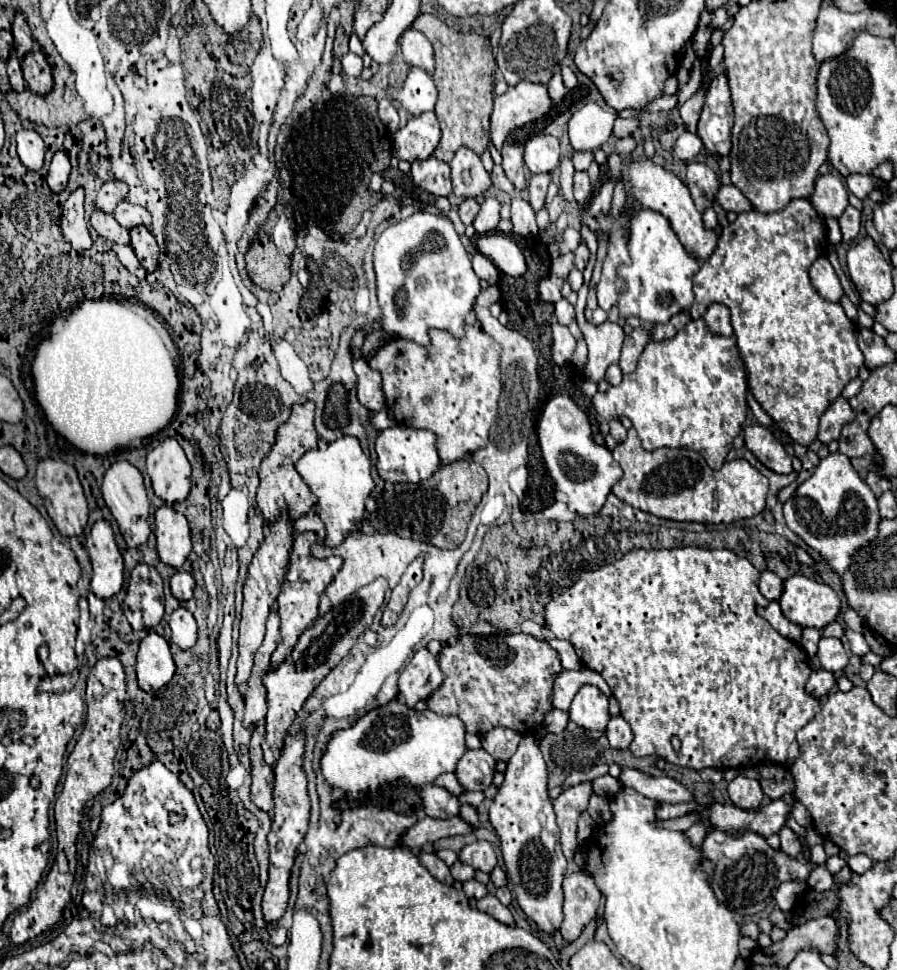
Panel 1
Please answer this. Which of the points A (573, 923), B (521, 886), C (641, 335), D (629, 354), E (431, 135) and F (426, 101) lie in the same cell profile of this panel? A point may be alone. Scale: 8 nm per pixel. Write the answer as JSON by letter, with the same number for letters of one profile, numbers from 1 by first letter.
{"A":1,"B":2,"C":3,"D":3,"E":4,"F":5}

